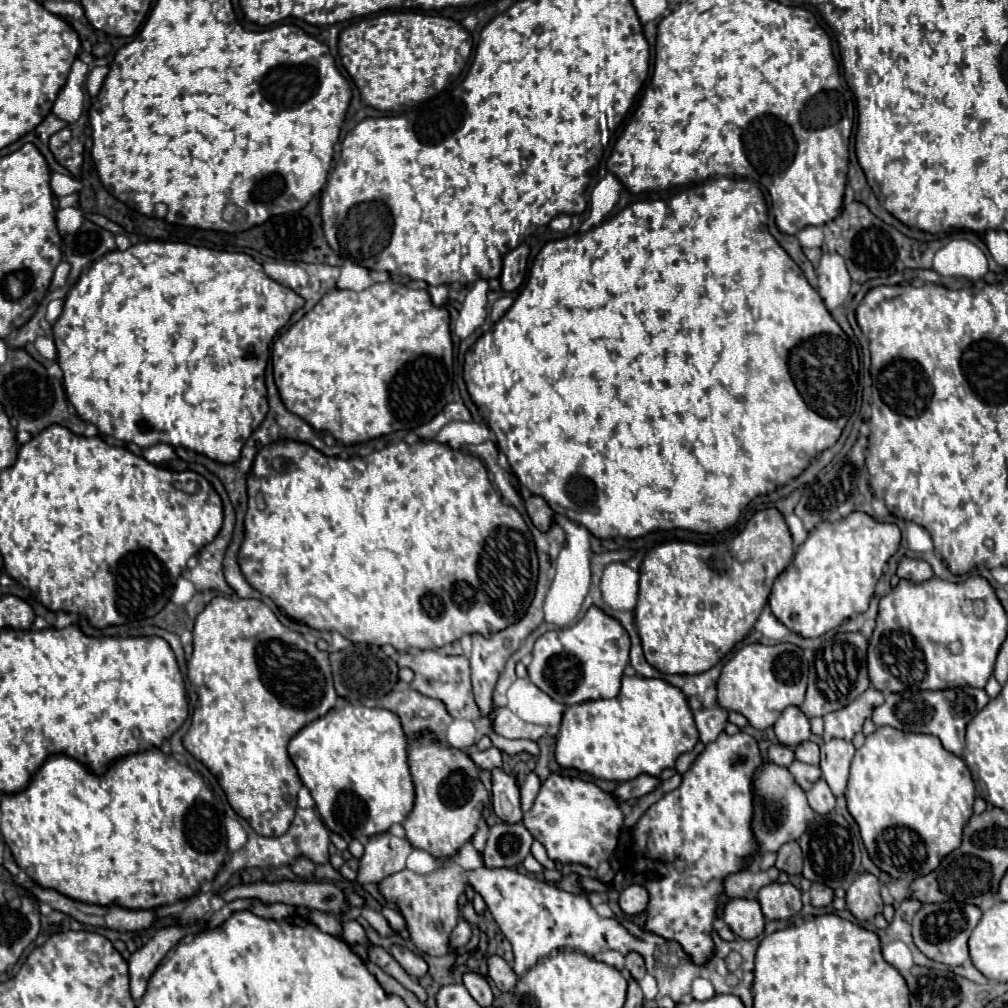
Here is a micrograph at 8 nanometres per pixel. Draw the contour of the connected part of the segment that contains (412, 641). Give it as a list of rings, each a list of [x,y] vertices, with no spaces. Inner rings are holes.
[[[278,441],[262,447],[254,459],[254,467],[248,475],[248,511],[246,511],[246,537],[238,553],[240,569],[246,581],[270,597],[278,609],[298,623],[304,623],[318,631],[338,631],[350,641],[372,643],[372,645],[392,645],[400,653],[410,653],[416,649],[436,649],[458,641],[464,635],[490,635],[494,631],[504,631],[514,625],[522,615],[526,615],[538,579],[538,557],[532,533],[524,523],[522,515],[504,505],[496,495],[484,463],[474,455],[464,455],[450,449],[448,445],[436,441],[418,441],[414,445],[396,443],[368,457],[338,459],[326,457],[310,445],[296,441]]]

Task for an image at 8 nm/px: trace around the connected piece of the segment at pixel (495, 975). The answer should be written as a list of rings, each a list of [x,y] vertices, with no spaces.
[[[490,955],[486,959],[488,965],[488,977],[494,981],[494,985],[500,991],[512,991],[516,985],[516,975],[512,971],[512,967],[500,957],[500,955]]]

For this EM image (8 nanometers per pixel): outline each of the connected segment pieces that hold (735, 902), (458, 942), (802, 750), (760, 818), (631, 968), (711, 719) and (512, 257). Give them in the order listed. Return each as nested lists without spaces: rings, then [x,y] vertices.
[[[730,899],[724,905],[724,921],[742,939],[754,939],[762,935],[766,925],[766,917],[762,915],[758,901],[748,899]]]
[[[462,919],[462,921],[458,921],[456,929],[452,931],[452,935],[450,935],[450,941],[448,941],[448,945],[450,945],[452,949],[464,947],[464,945],[468,943],[470,935],[472,935],[472,927],[470,927],[470,923],[468,923],[468,921],[464,921],[464,919]]]
[[[806,741],[806,743],[800,743],[798,747],[794,747],[794,755],[798,761],[810,763],[810,765],[818,765],[818,761],[820,761],[818,745],[812,741]]]
[[[764,761],[758,777],[754,779],[754,821],[752,831],[760,843],[760,851],[778,851],[784,843],[798,841],[806,831],[814,811],[806,801],[806,793],[794,783],[794,777],[786,767],[778,767],[774,763]]]
[[[628,953],[626,955],[626,965],[624,969],[632,975],[632,979],[640,981],[644,975],[646,975],[646,969],[644,969],[644,959],[638,955],[638,953]]]
[[[718,705],[714,709],[698,709],[694,711],[694,721],[700,733],[702,743],[712,743],[726,725],[726,711],[720,709]]]
[[[518,245],[514,251],[506,255],[500,275],[500,283],[504,291],[516,291],[522,287],[528,275],[528,257],[530,257],[528,245]]]

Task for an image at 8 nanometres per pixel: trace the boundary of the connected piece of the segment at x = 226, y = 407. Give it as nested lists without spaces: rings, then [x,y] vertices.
[[[146,241],[128,247],[126,251],[110,251],[100,261],[96,261],[86,273],[80,275],[78,283],[68,291],[60,319],[52,327],[54,343],[58,349],[58,365],[64,371],[64,389],[68,401],[74,405],[76,413],[86,421],[98,427],[102,435],[108,435],[122,443],[136,443],[146,449],[156,443],[166,443],[172,447],[192,449],[202,453],[218,463],[236,463],[246,439],[258,429],[268,413],[264,371],[268,363],[270,343],[278,331],[290,321],[292,313],[304,307],[304,299],[296,295],[290,287],[284,287],[270,279],[262,265],[256,263],[246,253],[228,253],[214,251],[206,247],[194,247],[188,243],[164,243],[164,241]]]

